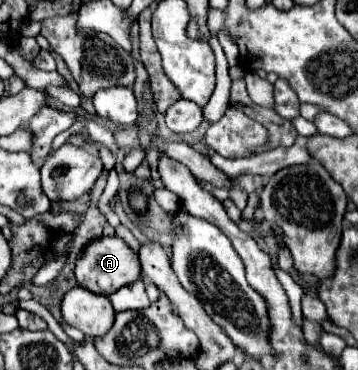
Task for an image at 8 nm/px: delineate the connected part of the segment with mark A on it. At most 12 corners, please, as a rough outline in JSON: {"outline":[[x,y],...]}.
{"outline":[[118,235],[94,239],[78,255],[80,287],[110,295],[142,275]]}

